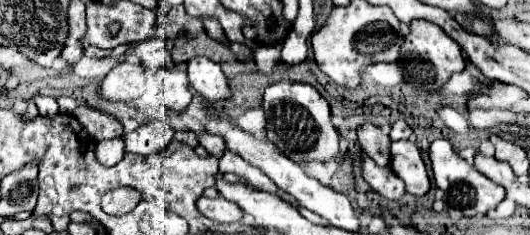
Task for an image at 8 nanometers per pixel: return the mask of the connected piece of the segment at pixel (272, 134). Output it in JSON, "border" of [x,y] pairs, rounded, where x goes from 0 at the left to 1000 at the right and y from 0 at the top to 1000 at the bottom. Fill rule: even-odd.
{"border":[[[525,345],[502,370],[494,464],[502,472],[502,566],[521,626],[558,694],[619,694],[645,660],[642,574],[623,515],[619,430],[581,353]]]}

